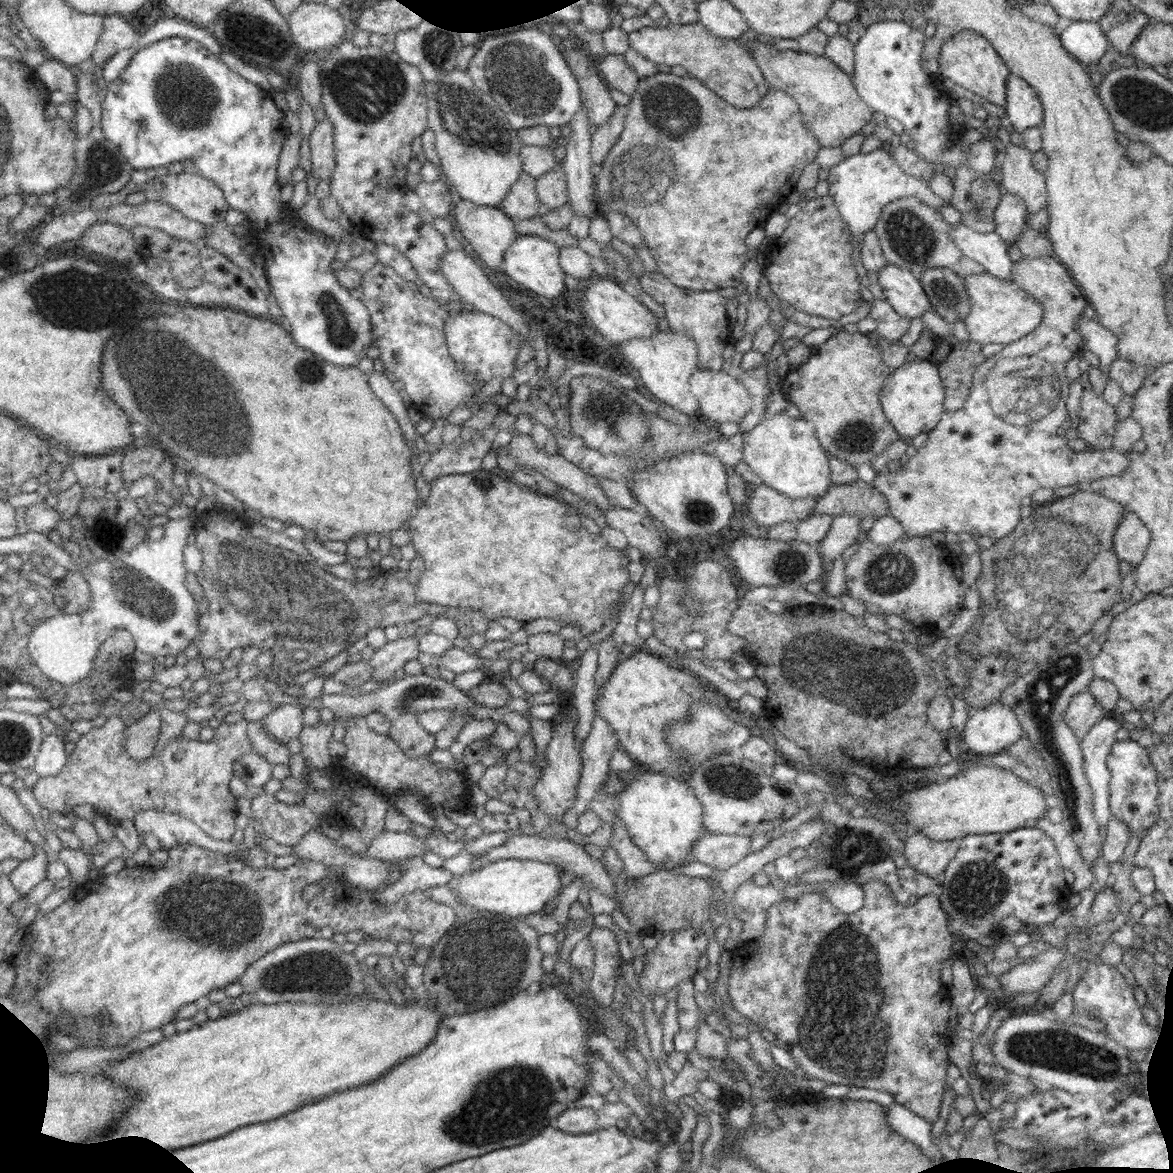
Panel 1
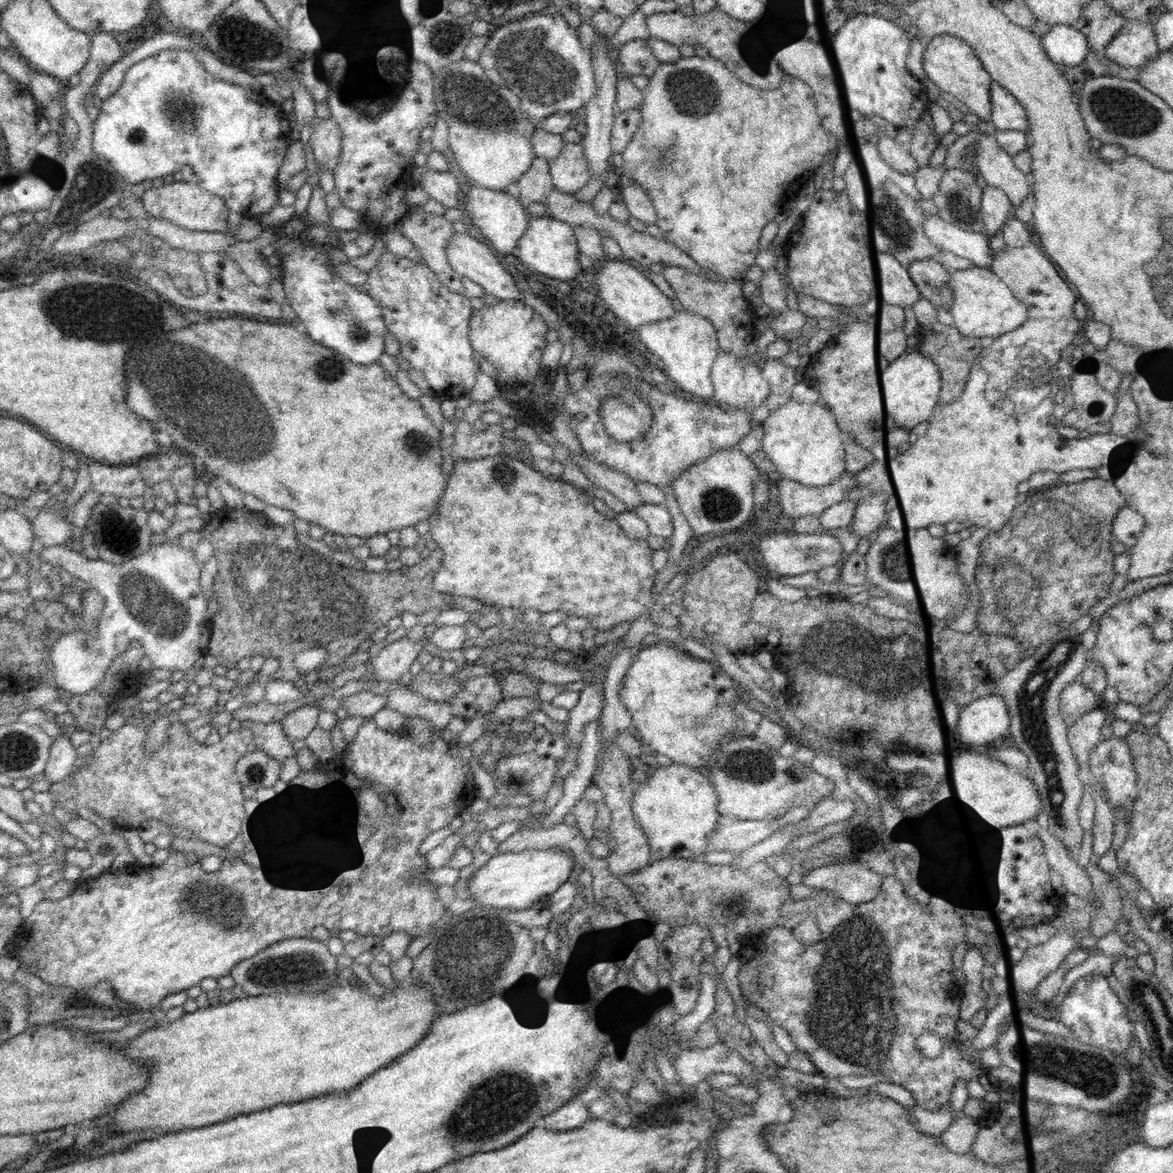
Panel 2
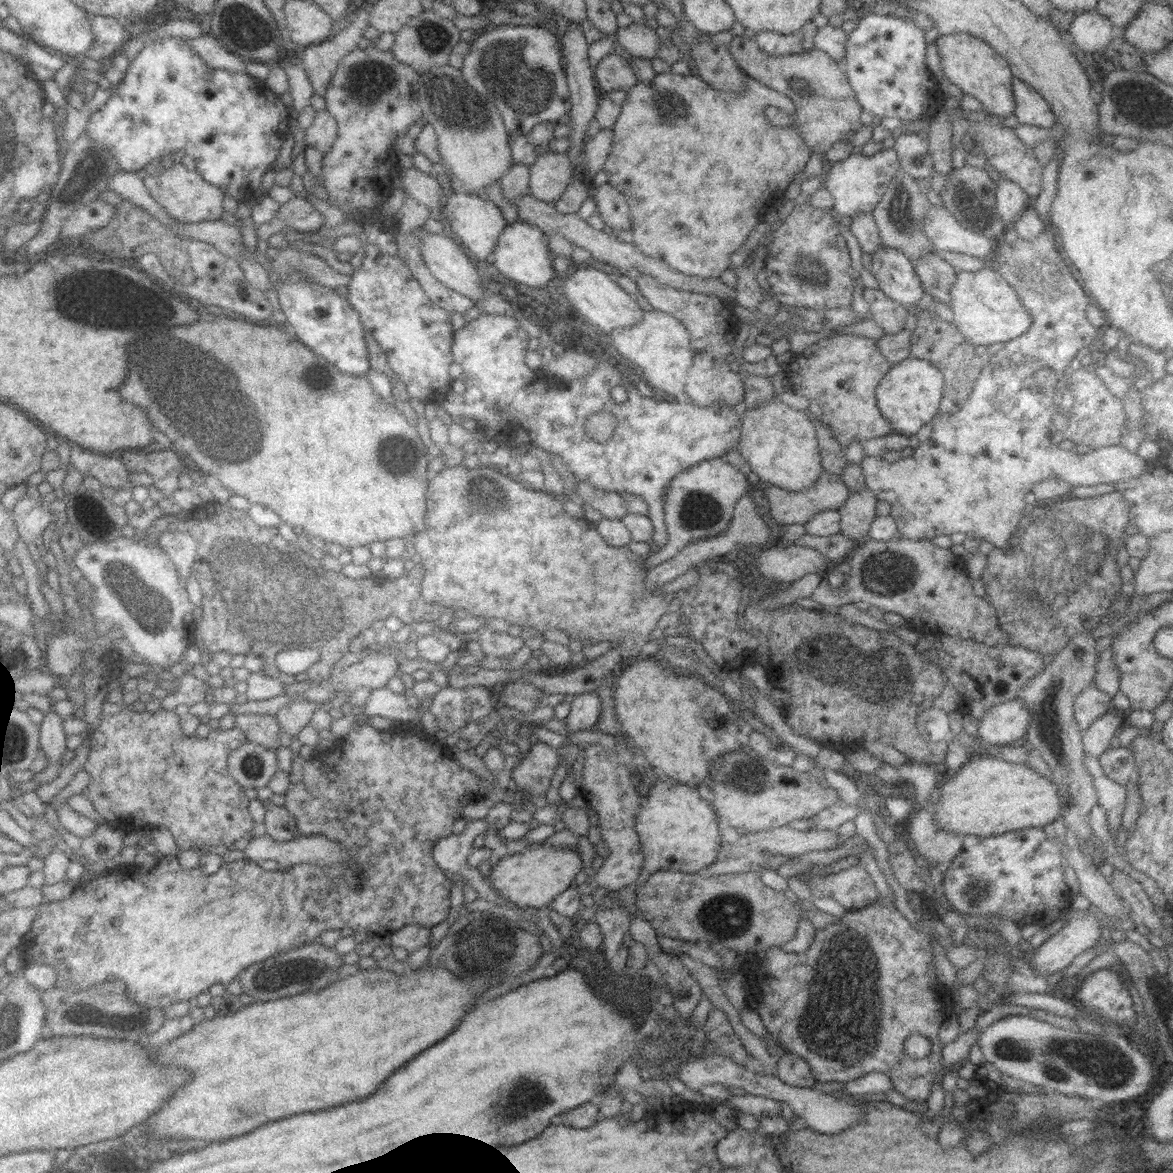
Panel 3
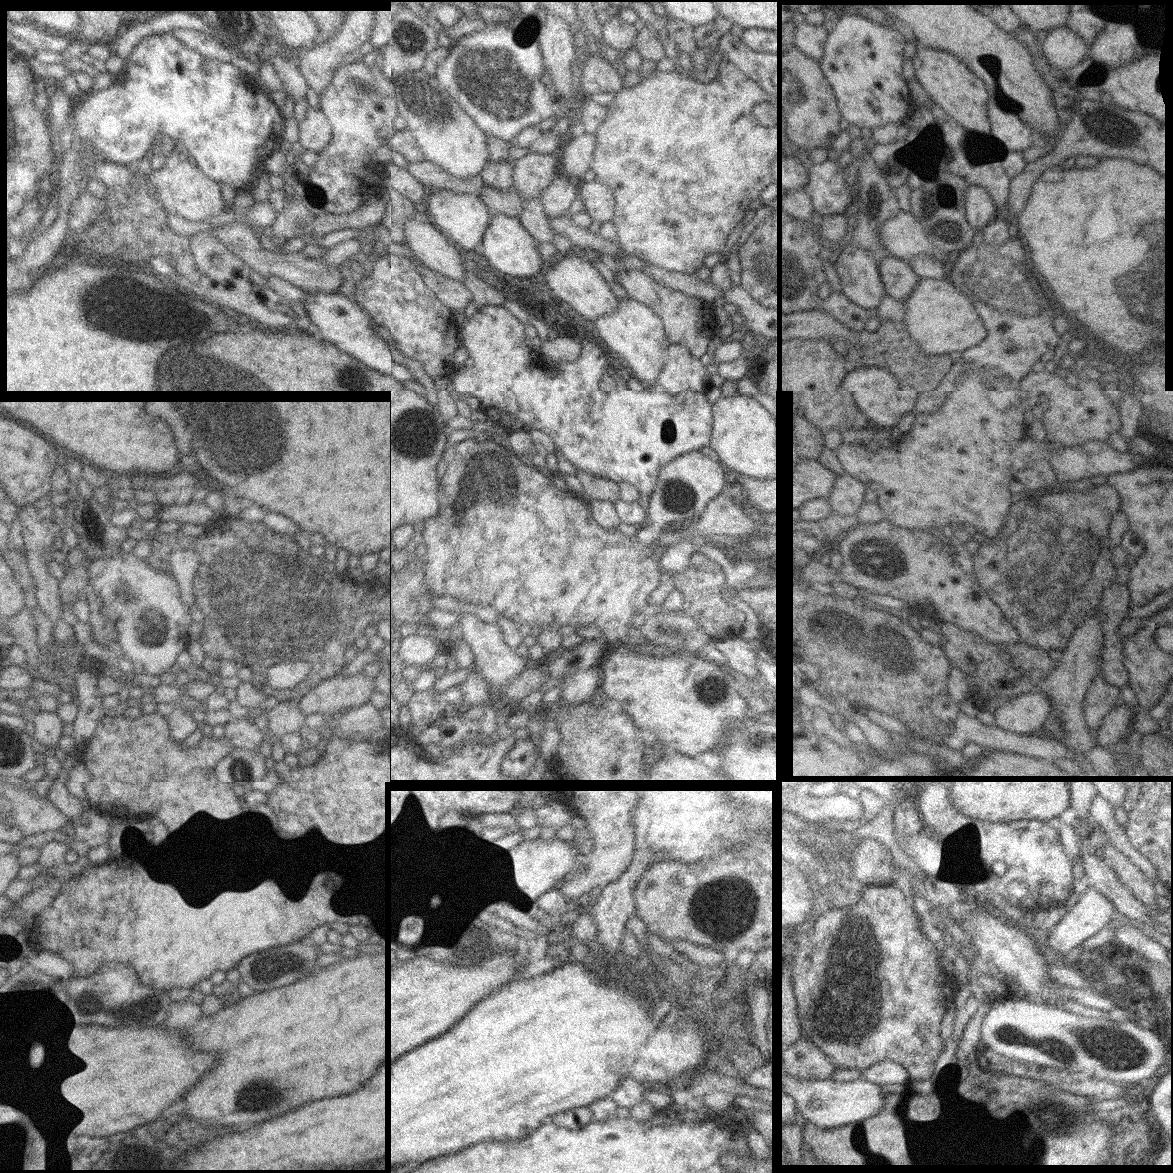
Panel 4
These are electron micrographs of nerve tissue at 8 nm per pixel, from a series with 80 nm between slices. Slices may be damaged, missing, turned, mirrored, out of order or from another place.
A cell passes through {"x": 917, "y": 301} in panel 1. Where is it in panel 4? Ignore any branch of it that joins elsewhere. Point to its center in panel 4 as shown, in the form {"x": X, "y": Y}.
{"x": 858, "y": 274}

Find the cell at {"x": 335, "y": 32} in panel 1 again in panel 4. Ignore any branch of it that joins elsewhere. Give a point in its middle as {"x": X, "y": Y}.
{"x": 294, "y": 25}

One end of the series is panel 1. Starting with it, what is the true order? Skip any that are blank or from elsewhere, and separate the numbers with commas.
1, 2, 3, 4

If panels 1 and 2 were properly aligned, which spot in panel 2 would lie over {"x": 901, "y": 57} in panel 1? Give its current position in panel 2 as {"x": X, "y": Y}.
{"x": 884, "y": 55}

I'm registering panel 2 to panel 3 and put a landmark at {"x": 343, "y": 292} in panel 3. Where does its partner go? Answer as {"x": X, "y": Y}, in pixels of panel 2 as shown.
{"x": 356, "y": 288}

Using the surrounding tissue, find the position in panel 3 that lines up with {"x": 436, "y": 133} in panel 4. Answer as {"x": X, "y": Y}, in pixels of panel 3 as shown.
{"x": 455, "y": 127}

